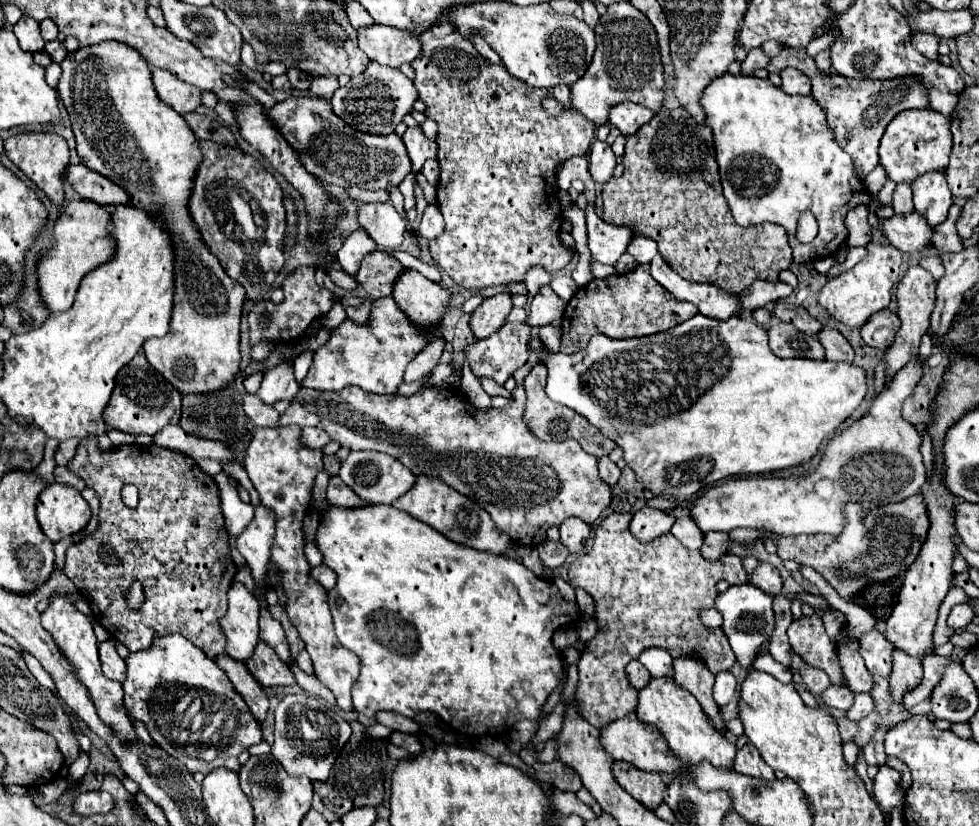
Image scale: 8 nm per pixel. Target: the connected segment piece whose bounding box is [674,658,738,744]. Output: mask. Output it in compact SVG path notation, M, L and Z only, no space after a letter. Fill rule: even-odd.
M676 658L674 660L674 680L686 688L688 692L694 694L698 704L702 706L704 714L710 718L714 728L732 744L736 744L736 736L726 728L726 722L720 716L718 704L712 700L712 684L714 684L714 674L700 664L696 658Z

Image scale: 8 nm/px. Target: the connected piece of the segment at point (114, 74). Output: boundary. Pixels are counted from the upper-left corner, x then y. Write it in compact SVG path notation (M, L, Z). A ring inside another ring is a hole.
M94 44L92 48L78 48L76 52L68 54L60 66L62 76L56 90L70 114L72 132L76 136L76 150L82 158L82 164L124 188L124 192L130 196L130 204L134 208L146 210L170 234L176 274L170 330L162 338L150 338L144 344L144 354L148 362L178 388L180 394L216 392L216 388L224 388L224 384L230 384L232 376L240 372L238 334L246 292L224 272L220 260L208 250L188 210L188 196L192 196L194 178L202 162L198 140L182 116L176 116L176 112L164 108L164 104L156 100L150 68L144 64L144 60L140 60L138 52L132 52L132 48L124 48L124 44Z

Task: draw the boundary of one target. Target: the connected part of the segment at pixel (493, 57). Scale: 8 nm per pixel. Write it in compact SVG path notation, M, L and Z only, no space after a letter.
M472 36L472 44L476 46L476 50L488 60L488 62L492 62L492 64L502 64L502 60L500 60L500 56L486 44L486 40L482 40L482 36Z

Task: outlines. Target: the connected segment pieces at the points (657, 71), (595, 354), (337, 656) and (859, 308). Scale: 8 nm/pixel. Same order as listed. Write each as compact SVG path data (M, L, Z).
M618 2L606 8L606 14L600 16L600 22L594 32L596 54L586 74L570 86L572 108L592 120L596 126L606 124L608 110L620 102L644 104L646 108L660 112L664 100L664 76L656 32L652 24L648 24L648 18L630 2Z
M698 314L684 324L678 324L666 332L658 332L652 336L640 336L640 338L628 338L628 340L612 340L604 334L596 334L590 338L588 348L578 350L576 354L548 354L546 360L548 368L548 386L546 394L554 400L560 402L578 414L582 414L592 426L596 426L604 436L616 442L624 450L624 462L636 472L638 482L650 490L656 496L666 496L666 498L678 498L678 500L688 500L694 494L698 494L702 488L712 486L718 480L724 480L726 476L734 474L764 474L764 472L778 472L784 470L786 466L796 466L802 462L808 462L820 442L832 434L864 400L866 394L866 376L864 370L854 366L854 364L844 364L844 362L828 362L828 360L780 360L778 356L772 356L772 351L768 345L767 330L758 326L756 322L748 322L742 318L732 318L728 322L718 322L718 320L708 320L706 316Z
M278 426L278 428L254 428L254 438L246 450L244 468L260 494L262 504L276 514L276 536L272 544L272 556L268 566L268 588L282 584L288 596L286 612L306 650L314 662L314 674L336 696L340 710L352 712L350 690L360 674L360 660L354 652L348 652L332 632L332 614L328 608L326 590L310 576L310 564L304 556L304 530L302 522L312 504L314 478L322 470L322 450L308 448L300 442L302 428Z
M870 242L866 250L868 256L862 262L858 262L852 270L846 270L836 278L828 280L818 296L818 304L826 308L836 320L840 320L850 328L862 328L872 314L888 308L892 286L896 284L900 274L902 262L900 250L896 250L894 246L876 246L874 242Z

